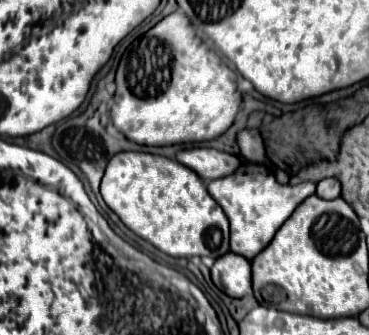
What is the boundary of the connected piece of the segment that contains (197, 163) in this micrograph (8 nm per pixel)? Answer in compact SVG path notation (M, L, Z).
M188 148L178 152L176 160L194 170L204 182L222 178L226 174L234 174L234 170L240 166L238 156L214 148Z

